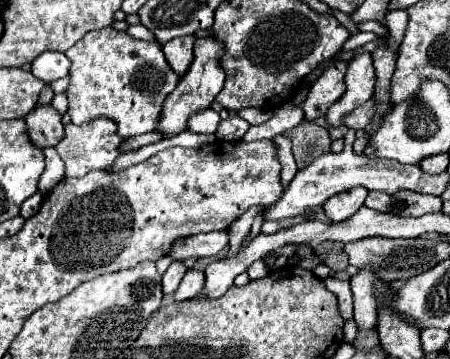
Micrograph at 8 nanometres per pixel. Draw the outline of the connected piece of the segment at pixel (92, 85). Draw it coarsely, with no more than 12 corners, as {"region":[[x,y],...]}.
{"region":[[107,26],[65,54],[73,124],[157,128],[179,82],[157,42]]}

